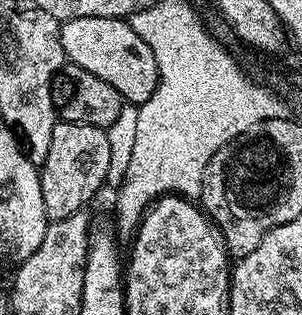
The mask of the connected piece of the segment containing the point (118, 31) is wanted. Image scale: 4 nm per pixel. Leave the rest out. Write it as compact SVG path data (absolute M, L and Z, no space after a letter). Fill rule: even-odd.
M126 19L64 20L59 29L59 41L64 57L70 63L81 66L81 70L89 70L89 74L97 74L97 78L109 82L109 86L120 92L126 103L136 106L144 104L159 85L159 70L153 58L153 50Z

